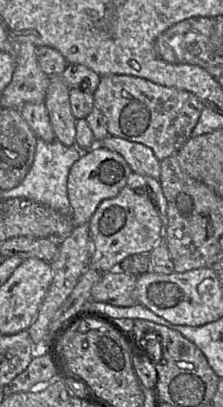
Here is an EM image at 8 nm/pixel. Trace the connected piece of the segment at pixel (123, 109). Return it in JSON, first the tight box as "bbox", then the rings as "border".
{"bbox":[93,75,204,161],"border":[[[131,75],[101,77],[93,94],[94,107],[104,116],[109,136],[138,142],[152,149],[161,161],[176,155],[191,138],[204,104],[192,93],[158,85]]]}

